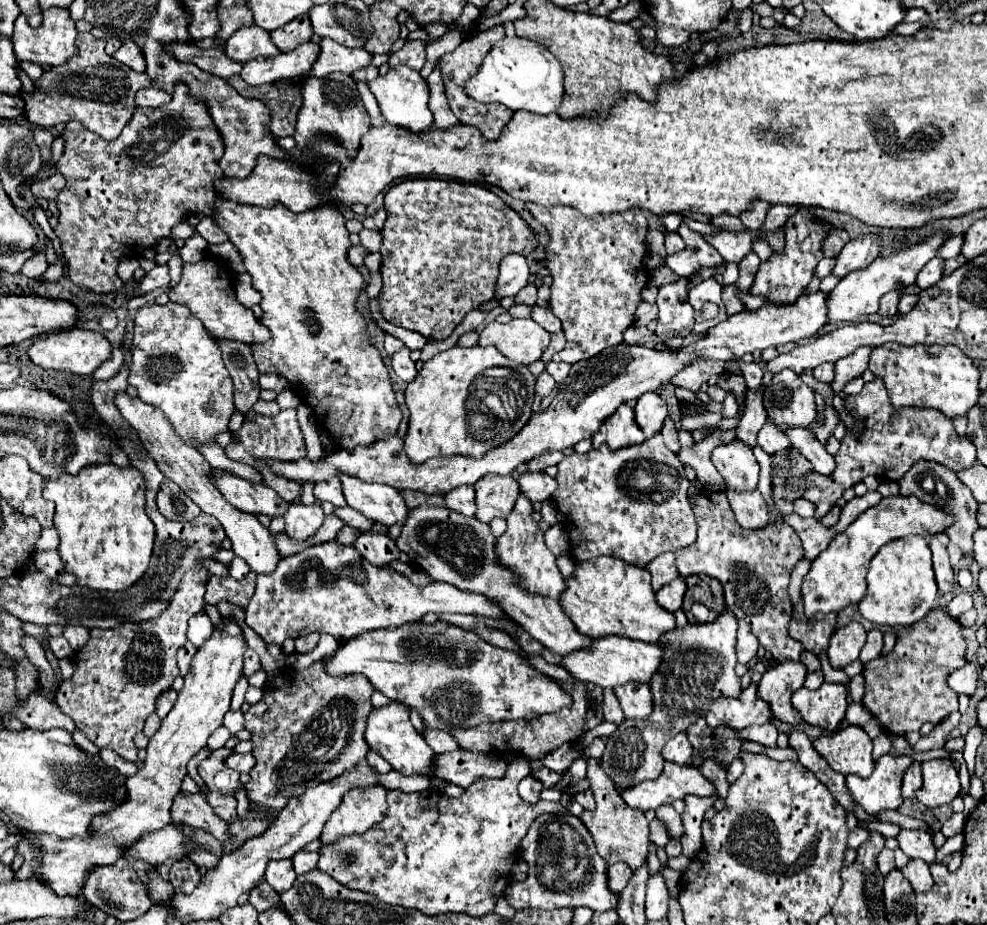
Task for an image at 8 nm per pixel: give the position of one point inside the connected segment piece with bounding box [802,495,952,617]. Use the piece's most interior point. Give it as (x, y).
(837, 578)

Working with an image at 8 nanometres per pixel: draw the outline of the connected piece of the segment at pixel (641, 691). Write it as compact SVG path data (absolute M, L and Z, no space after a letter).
M626 683L622 687L616 687L614 693L620 699L626 719L648 719L650 711L654 711L650 685Z

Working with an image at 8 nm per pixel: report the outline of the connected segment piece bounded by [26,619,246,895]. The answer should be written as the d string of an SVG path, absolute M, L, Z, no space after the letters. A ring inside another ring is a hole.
M226 619L226 627L222 631L214 631L212 637L198 649L198 653L192 659L190 673L184 677L184 687L178 693L172 711L168 713L166 719L162 719L160 731L154 737L150 737L144 767L126 781L128 787L126 803L104 815L94 817L92 831L98 839L86 839L86 841L80 837L60 839L56 835L46 835L46 833L26 835L28 839L36 839L42 845L44 861L38 873L42 881L48 883L58 895L80 895L86 873L94 865L114 863L114 859L122 857L124 849L132 845L140 835L144 835L146 831L156 831L172 821L170 807L186 775L186 763L202 747L206 747L208 737L218 727L222 727L222 719L230 711L232 689L238 677L242 675L244 651L246 651L246 641L242 637L242 631L230 619Z

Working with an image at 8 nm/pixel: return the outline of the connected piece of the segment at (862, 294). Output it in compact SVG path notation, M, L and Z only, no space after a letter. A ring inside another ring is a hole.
M936 231L932 237L928 237L926 241L920 241L918 245L914 247L908 247L908 249L902 249L898 253L892 253L888 257L878 257L874 259L866 269L860 269L860 271L854 271L854 273L848 273L830 293L828 293L828 301L826 301L826 307L828 307L828 323L834 325L834 323L852 323L860 317L868 317L872 313L878 311L878 301L884 293L888 293L890 289L898 287L898 285L912 285L916 281L916 275L918 271L936 255L936 249L946 241L946 235L944 231Z

